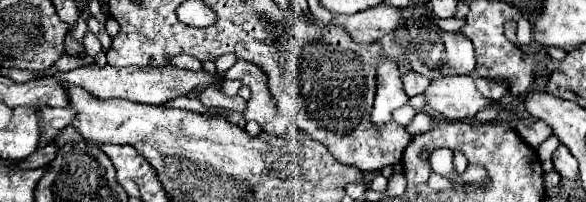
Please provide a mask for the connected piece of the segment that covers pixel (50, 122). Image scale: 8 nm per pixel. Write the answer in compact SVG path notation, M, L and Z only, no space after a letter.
M41 108L39 110L41 114L41 122L39 122L39 128L41 128L41 140L39 140L39 146L45 146L45 144L51 144L53 138L59 134L61 128L69 126L69 122L73 120L73 112L69 108Z

